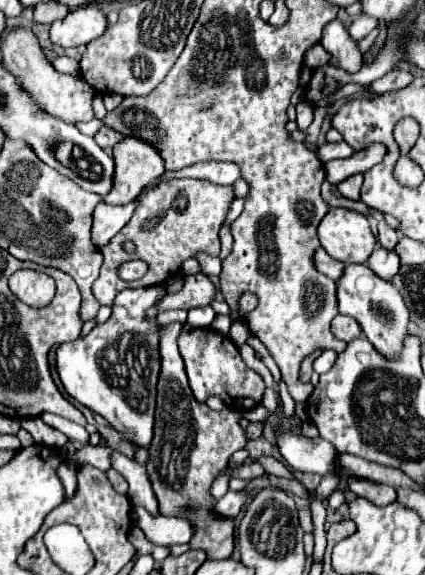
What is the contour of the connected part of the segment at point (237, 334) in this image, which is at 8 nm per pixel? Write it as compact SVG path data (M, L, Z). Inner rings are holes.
M234 322L232 324L232 328L230 328L230 340L236 344L236 346L242 346L246 340L248 340L248 336L250 336L250 330L248 330L248 324L244 324L244 322Z

